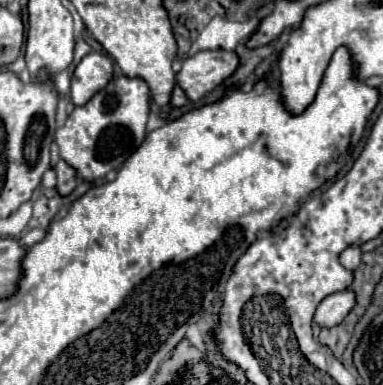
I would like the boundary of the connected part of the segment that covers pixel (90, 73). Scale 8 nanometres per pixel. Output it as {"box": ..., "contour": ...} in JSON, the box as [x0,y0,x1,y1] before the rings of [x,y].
{"box":[70,51,112,105],"contour":[[[90,51],[74,69],[70,99],[74,105],[84,105],[98,89],[104,89],[112,77],[112,63],[106,55]]]}

